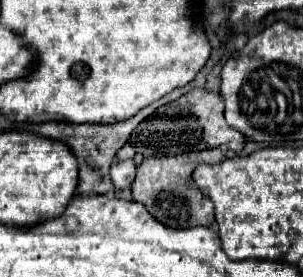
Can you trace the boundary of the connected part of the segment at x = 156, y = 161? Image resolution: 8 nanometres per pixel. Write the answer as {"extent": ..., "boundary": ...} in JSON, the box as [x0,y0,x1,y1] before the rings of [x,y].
{"extent":[131,150,225,228],"boundary":[[[201,150],[189,152],[179,156],[153,156],[145,158],[139,168],[137,176],[131,184],[133,200],[143,204],[159,222],[171,228],[193,228],[193,226],[211,226],[213,224],[213,202],[197,188],[191,174],[203,162],[221,162],[225,158],[223,150]]]}

